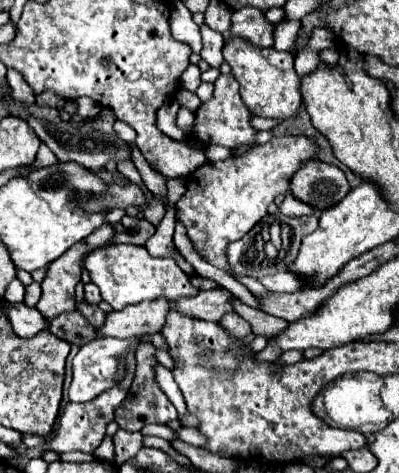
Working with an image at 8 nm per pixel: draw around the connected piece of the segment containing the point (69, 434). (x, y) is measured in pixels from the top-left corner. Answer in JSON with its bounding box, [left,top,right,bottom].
[45,356,135,454]

